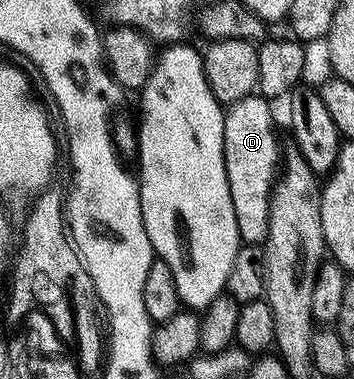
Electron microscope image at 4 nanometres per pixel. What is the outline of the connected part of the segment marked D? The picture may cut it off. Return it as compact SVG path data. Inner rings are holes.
M250 95L225 109L223 155L227 187L231 191L231 207L235 207L237 236L247 245L261 245L265 240L273 185L277 182L283 160L283 145L277 142L273 109L269 105L272 104L266 98Z

